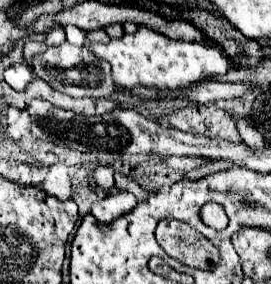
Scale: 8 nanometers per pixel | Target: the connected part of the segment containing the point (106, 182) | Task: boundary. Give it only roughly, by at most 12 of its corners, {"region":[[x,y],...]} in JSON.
{"region":[[97,165],[95,179],[105,193],[115,191],[115,169]]}

